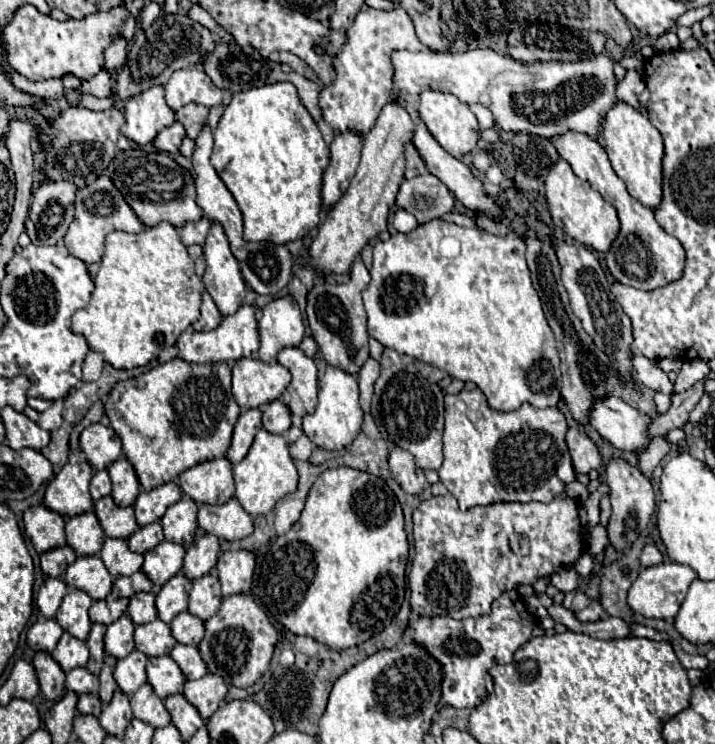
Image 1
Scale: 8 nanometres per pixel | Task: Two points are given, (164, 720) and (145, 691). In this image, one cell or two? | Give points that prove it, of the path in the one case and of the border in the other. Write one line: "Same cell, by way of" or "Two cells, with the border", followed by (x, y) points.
Same cell, by way of (138, 712)

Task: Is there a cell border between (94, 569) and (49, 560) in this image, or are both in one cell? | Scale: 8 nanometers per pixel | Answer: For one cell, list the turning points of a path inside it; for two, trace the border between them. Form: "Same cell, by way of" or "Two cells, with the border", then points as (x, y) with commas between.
Two cells, with the border (63, 578), (64, 574), (66, 573), (66, 568), (69, 567), (71, 563), (74, 563), (74, 560), (77, 559), (78, 556)

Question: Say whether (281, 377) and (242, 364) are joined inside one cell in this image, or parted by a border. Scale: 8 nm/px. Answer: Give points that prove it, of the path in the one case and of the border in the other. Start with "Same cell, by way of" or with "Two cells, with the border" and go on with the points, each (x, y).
Same cell, by way of (269, 373)

